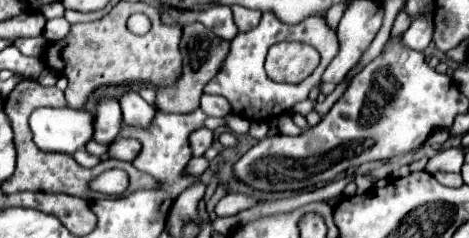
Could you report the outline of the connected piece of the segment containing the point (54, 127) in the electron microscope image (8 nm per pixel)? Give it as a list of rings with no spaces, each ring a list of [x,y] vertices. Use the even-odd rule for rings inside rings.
[[[36,108],[30,116],[34,142],[46,152],[74,154],[94,134],[94,114],[74,108]]]

